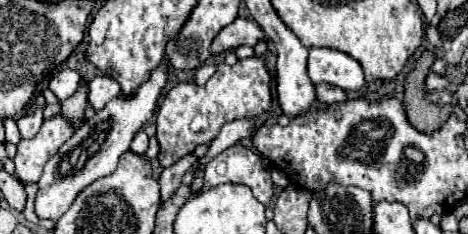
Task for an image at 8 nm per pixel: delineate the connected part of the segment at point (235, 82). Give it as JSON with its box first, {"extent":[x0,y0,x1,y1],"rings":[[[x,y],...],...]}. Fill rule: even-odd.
{"extent":[157,57,271,167],"rings":[[[263,57],[239,59],[235,65],[219,63],[217,71],[205,85],[195,83],[177,83],[163,99],[161,109],[157,113],[157,139],[159,139],[159,163],[163,167],[173,165],[181,157],[193,153],[193,149],[201,143],[211,143],[221,127],[229,121],[243,117],[259,117],[271,107],[271,75],[265,67]],[[197,115],[205,115],[209,127],[203,131],[191,131],[191,121]]]}

